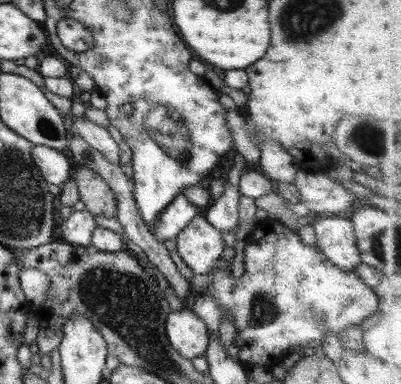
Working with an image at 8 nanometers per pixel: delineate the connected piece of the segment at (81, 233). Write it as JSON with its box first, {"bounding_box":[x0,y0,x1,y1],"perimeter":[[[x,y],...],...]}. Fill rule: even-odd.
{"bounding_box":[61,209,97,246],"perimeter":[[[72,209],[61,225],[61,239],[70,245],[92,246],[91,238],[97,226],[95,216],[90,211]]]}

